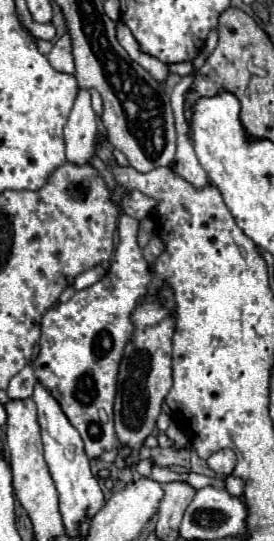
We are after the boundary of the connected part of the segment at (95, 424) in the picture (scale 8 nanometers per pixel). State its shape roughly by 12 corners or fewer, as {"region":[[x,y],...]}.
{"region":[[136,219],[108,275],[44,313],[32,363],[90,459],[152,281]]}

